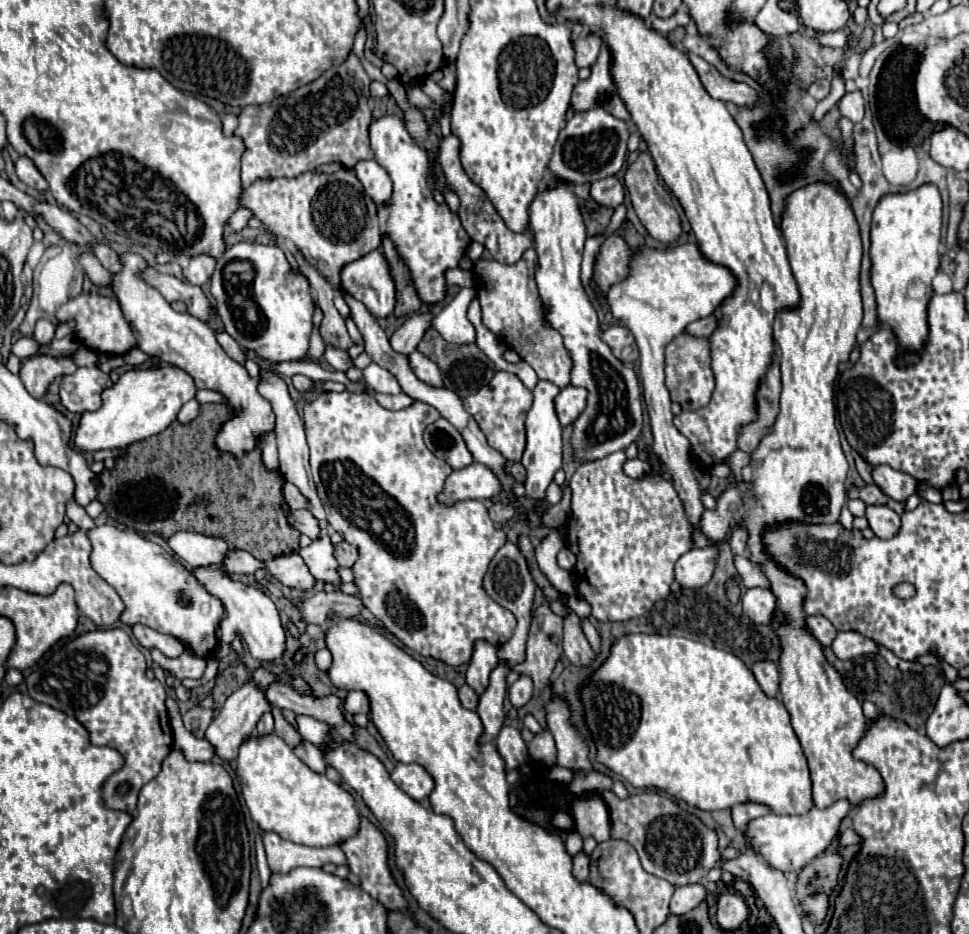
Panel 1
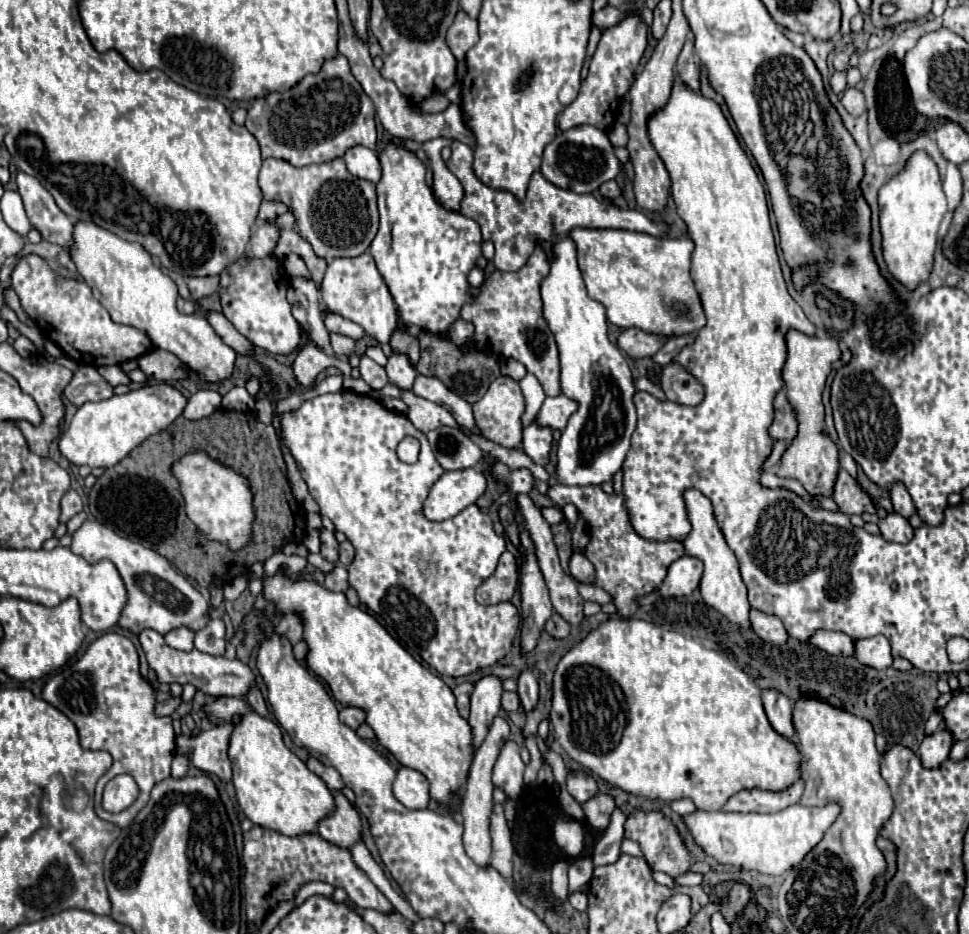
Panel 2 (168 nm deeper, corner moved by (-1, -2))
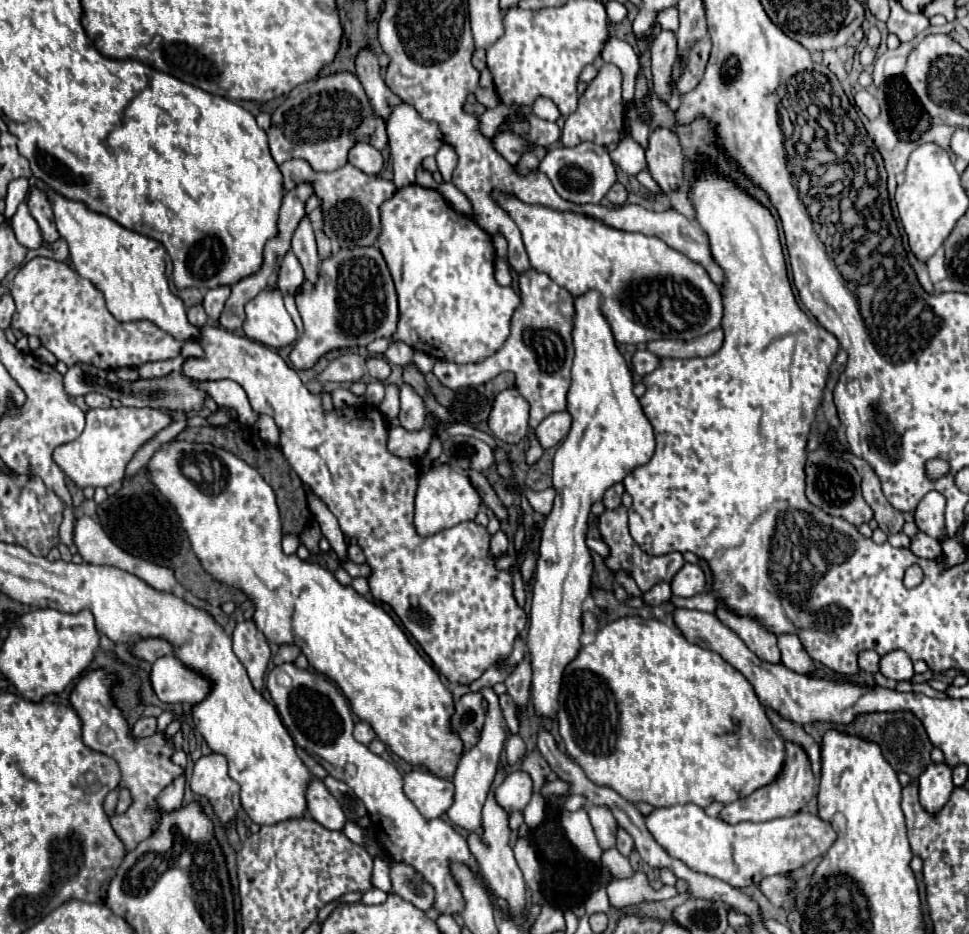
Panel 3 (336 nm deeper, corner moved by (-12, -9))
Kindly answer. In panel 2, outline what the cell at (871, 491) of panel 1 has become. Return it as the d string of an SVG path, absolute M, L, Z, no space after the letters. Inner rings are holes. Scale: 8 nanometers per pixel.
M844 468L838 470L832 500L838 504L838 510L848 516L862 514L862 512L870 512L870 514L876 512L870 496L866 492L862 492L862 488L856 484L856 480Z

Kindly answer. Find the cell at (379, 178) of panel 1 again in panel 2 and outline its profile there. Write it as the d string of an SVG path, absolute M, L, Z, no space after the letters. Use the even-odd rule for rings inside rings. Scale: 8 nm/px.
M352 146L344 154L344 162L352 176L370 180L374 184L380 180L380 162L374 150L366 146Z

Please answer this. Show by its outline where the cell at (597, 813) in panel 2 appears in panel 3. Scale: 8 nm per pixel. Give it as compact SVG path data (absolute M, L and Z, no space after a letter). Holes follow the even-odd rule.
M619 827L619 831L617 831L617 849L625 857L633 851L633 839L631 839L631 835L623 827Z

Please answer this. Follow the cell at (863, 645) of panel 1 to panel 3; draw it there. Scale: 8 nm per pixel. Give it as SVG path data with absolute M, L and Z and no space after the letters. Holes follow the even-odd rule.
M897 649L897 651L891 651L887 655L881 655L881 659L879 659L879 671L887 679L909 681L913 677L913 663L907 657L907 653Z

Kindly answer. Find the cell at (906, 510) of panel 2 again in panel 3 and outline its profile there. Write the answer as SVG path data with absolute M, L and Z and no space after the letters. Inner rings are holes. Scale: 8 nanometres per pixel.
M927 493L917 509L915 509L915 525L919 527L919 531L941 539L945 537L943 533L943 511L945 511L945 497L941 493Z

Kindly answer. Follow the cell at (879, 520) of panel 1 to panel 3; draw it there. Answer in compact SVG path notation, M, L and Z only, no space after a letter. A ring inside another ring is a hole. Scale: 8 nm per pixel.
M919 531L915 537L911 537L909 549L915 557L925 557L925 559L941 559L941 555L943 555L939 541L929 537L923 531Z

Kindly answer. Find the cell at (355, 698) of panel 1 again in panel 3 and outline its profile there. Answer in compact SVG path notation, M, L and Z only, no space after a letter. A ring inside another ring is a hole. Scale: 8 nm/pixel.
M359 721L359 723L355 725L353 735L355 735L355 739L357 739L359 743L363 743L363 745L369 745L369 741L375 739L375 731L373 731L371 725L365 723L365 721Z

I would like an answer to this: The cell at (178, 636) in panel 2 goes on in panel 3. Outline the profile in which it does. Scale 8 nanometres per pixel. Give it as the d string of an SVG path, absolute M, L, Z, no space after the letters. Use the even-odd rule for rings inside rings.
M145 639L135 643L135 655L145 661L157 661L163 655L173 655L173 645L165 639Z

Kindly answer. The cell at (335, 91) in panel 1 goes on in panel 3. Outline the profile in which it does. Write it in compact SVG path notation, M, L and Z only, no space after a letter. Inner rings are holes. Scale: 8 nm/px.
M339 71L339 73L327 75L327 77L319 77L313 81L313 85L311 83L301 85L293 93L297 93L297 95L289 95L275 109L275 113L271 115L271 129L267 131L271 155L277 165L281 165L283 161L289 161L289 159L305 159L315 171L335 171L347 163L347 153L355 143L365 141L379 151L383 151L387 147L385 119L375 115L375 109L373 109L369 97L365 95L365 89L363 89L359 77L355 77L355 73Z

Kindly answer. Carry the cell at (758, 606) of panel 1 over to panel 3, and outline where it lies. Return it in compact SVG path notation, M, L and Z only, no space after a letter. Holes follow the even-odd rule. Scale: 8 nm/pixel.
M779 635L777 637L777 647L781 651L781 663L785 667L789 667L791 671L797 671L797 673L809 673L815 665L811 661L811 657L807 655L807 651L803 649L799 637L795 635Z

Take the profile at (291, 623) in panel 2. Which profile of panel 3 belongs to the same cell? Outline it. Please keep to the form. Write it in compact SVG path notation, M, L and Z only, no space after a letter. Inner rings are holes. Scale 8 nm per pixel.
M281 645L279 651L277 651L277 655L273 657L273 663L281 665L285 661L295 661L299 653L301 653L301 649L297 645Z

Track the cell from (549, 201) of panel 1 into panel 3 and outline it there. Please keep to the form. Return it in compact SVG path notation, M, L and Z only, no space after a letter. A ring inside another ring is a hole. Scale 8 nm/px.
M587 291L573 301L575 359L567 393L567 411L571 413L573 423L553 459L553 487L557 497L541 533L535 569L527 657L533 667L531 693L535 711L543 717L555 717L563 671L581 649L581 605L589 595L593 573L591 553L585 545L591 505L601 501L603 493L611 485L621 483L633 469L647 465L655 451L651 423L633 393L631 367L615 345L611 325L603 315L601 305L603 297L597 291Z

